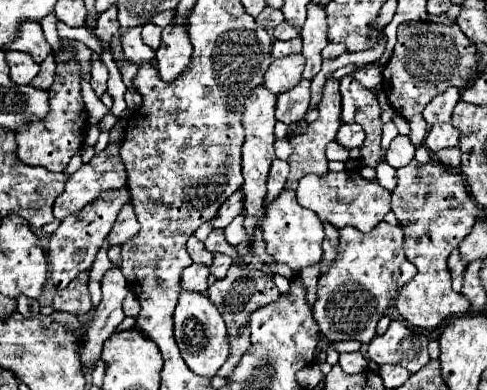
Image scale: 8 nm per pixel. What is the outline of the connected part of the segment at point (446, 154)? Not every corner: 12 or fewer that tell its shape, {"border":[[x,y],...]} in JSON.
{"border":[[441,149],[437,159],[449,169],[459,169],[461,151]]}

